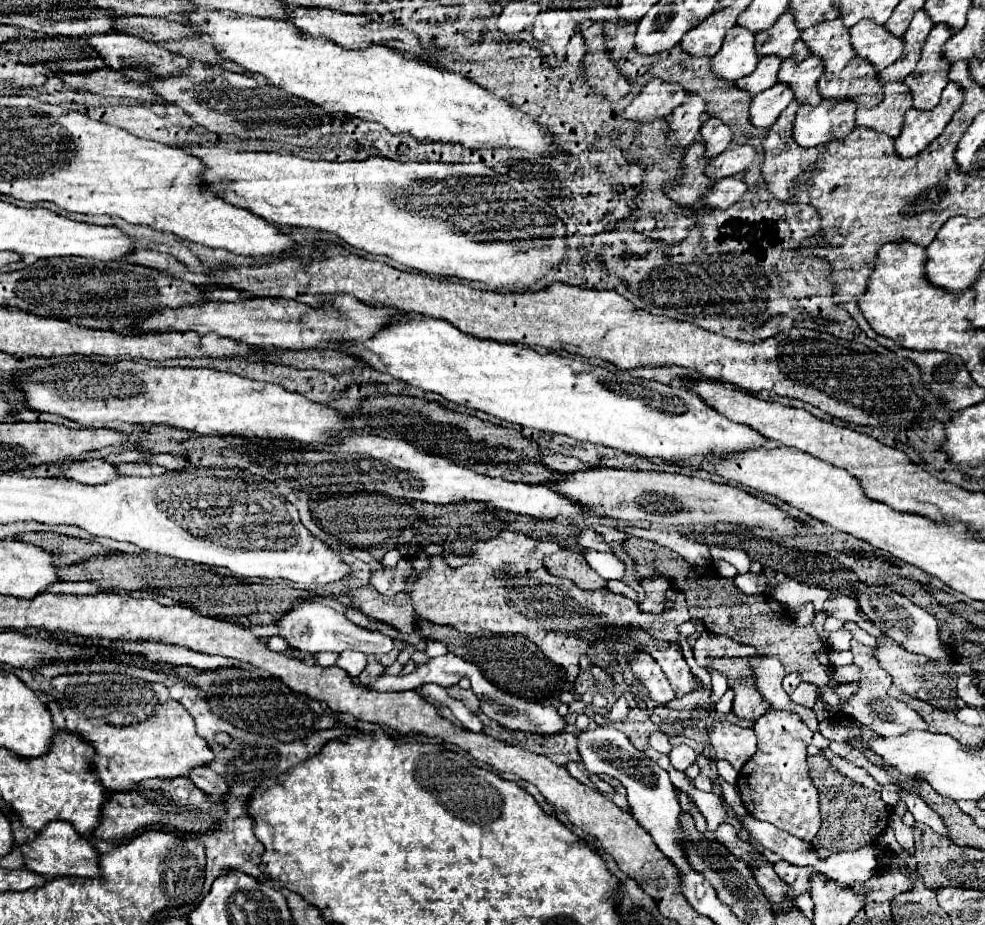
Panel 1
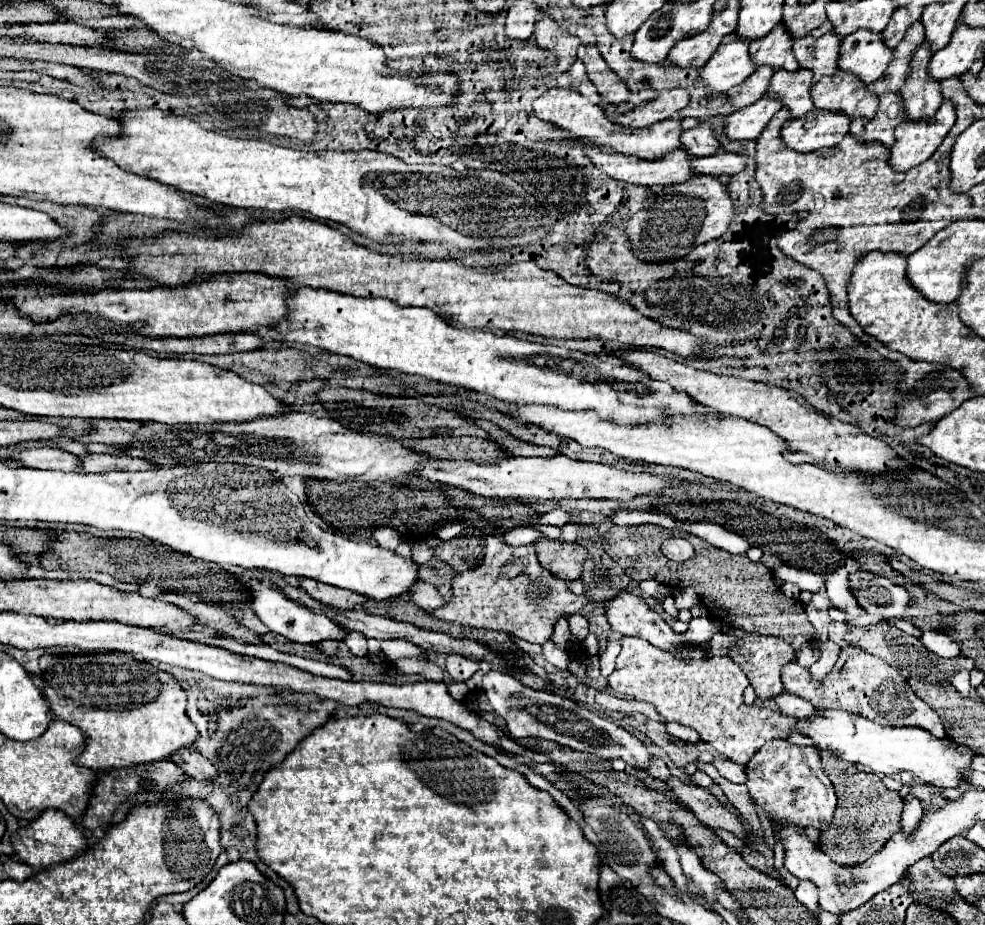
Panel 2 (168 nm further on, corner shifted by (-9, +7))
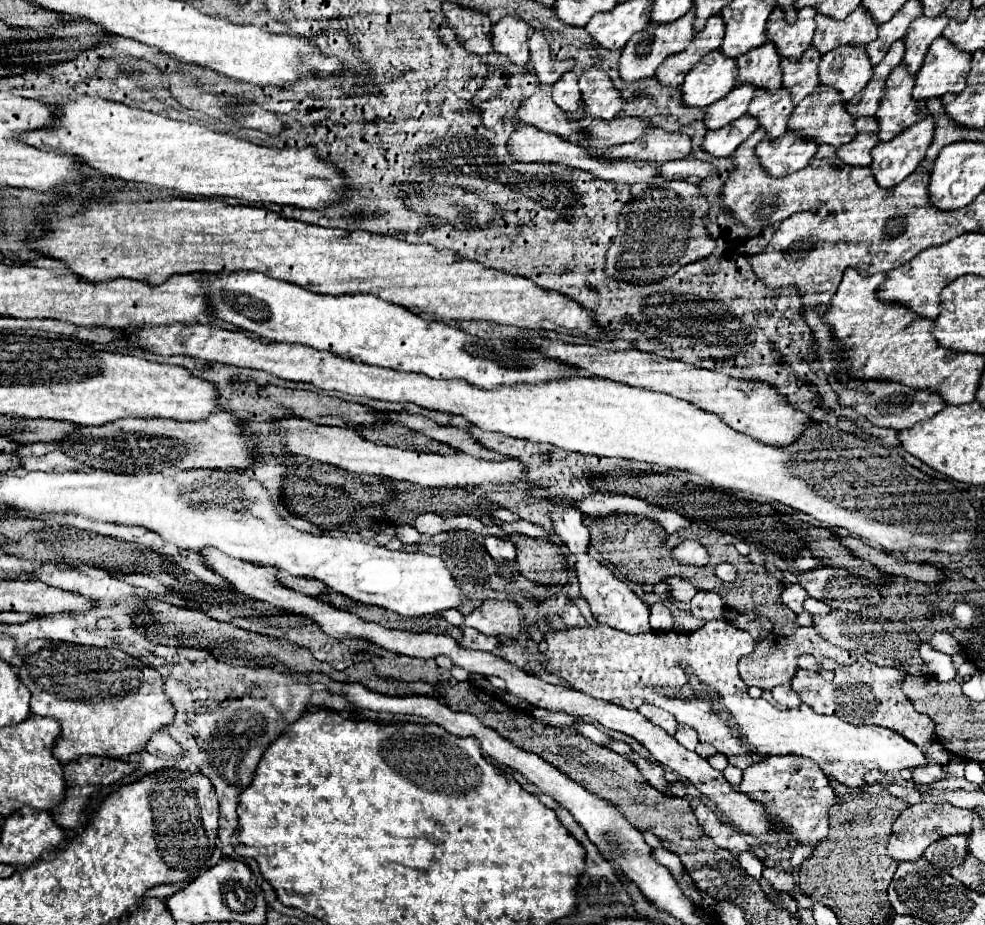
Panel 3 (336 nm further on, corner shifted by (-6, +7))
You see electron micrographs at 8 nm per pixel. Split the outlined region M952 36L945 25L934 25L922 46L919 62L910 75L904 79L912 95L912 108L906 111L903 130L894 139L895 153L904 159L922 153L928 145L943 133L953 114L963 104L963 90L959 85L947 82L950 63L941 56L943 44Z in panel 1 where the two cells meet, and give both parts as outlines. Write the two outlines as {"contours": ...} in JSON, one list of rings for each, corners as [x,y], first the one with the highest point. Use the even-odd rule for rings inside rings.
{"contours":[[[[939,24],[931,28],[925,39],[915,70],[904,79],[912,95],[912,108],[929,111],[941,100],[950,68],[950,63],[941,56],[941,49],[951,36],[951,30]]],[[[948,82],[938,105],[929,111],[908,109],[904,116],[903,130],[894,139],[895,153],[904,159],[922,153],[943,133],[953,114],[963,104],[963,90]]]]}

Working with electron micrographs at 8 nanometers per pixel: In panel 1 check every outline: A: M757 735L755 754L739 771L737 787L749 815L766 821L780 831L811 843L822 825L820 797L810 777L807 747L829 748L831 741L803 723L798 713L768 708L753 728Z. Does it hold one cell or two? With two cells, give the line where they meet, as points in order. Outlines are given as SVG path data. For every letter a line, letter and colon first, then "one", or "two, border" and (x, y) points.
A: one

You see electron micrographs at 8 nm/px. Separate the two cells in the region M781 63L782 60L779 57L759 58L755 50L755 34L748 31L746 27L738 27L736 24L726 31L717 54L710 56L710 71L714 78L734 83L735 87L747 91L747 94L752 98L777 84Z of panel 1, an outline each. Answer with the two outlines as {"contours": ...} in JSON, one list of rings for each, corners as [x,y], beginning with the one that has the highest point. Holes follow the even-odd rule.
{"contours":[[[[736,24],[726,31],[717,54],[710,56],[710,71],[714,78],[735,83],[751,74],[759,59],[755,50],[755,34]]],[[[762,57],[759,59],[755,70],[746,77],[738,79],[734,85],[740,90],[747,91],[747,94],[752,98],[777,84],[777,75],[781,63],[782,60],[779,57]]]]}

